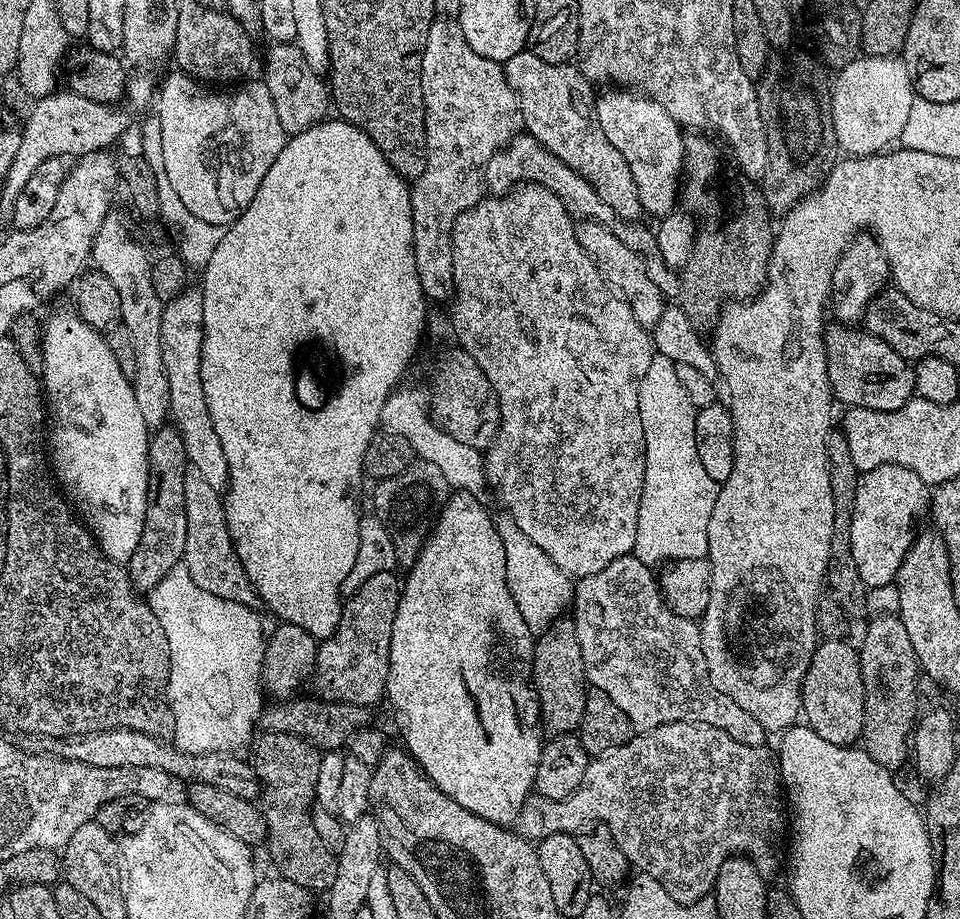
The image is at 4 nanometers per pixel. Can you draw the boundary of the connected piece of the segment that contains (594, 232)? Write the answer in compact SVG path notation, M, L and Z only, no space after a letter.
M581 219L576 224L578 242L582 250L586 250L594 266L598 266L601 278L616 295L628 303L636 321L643 328L650 330L658 322L658 318L662 318L666 297L658 290L658 286L654 286L654 282L650 282L648 265L644 263L642 257L634 250L630 250L630 246L626 246L623 239L619 235L615 236L616 234L613 229L599 224L597 220Z

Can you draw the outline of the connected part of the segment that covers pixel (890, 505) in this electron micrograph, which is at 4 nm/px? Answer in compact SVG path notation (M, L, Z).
M878 466L869 472L860 473L858 490L854 494L854 510L850 526L850 550L854 554L854 566L858 570L858 578L862 578L865 588L885 587L893 583L902 566L902 558L910 550L914 537L917 535L916 523L927 517L930 512L930 485L922 482L914 470L906 466Z

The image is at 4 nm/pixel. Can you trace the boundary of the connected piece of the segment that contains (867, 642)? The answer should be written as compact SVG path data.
M876 614L864 632L864 641L858 644L860 669L862 670L862 690L866 710L864 711L864 735L862 747L864 751L878 762L878 766L889 770L897 770L910 760L910 741L912 729L918 719L916 712L916 679L921 679L920 663L916 660L914 646L910 646L910 634L906 634L906 626L896 614Z

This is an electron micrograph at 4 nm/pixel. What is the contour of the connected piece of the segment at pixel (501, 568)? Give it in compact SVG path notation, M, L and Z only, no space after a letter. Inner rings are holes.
M456 490L449 495L443 508L440 509L440 515L436 517L436 523L432 525L423 550L403 577L398 614L394 614L394 634L390 634L390 666L386 700L392 703L392 712L396 715L400 736L404 739L403 747L416 761L421 772L428 777L428 781L438 790L442 790L442 794L454 798L458 806L470 810L470 814L476 814L478 818L484 818L494 824L512 826L515 825L525 800L533 791L542 747L540 701L536 698L536 690L532 682L534 634L528 629L526 622L522 622L522 614L518 614L518 606L514 606L510 586L506 586L506 550L496 529L493 513L488 513L472 496L475 495L468 490Z

